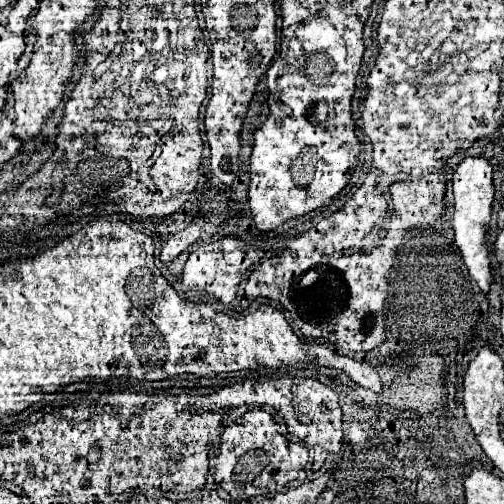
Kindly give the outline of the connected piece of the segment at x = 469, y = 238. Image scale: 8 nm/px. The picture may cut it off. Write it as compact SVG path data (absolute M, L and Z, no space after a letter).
M466 158L458 164L454 170L454 240L462 252L462 258L468 266L468 272L472 280L480 286L480 290L486 294L490 290L490 284L494 282L492 276L492 264L488 256L488 246L486 246L486 228L490 226L492 220L492 202L494 202L494 186L492 186L492 166L484 158Z

